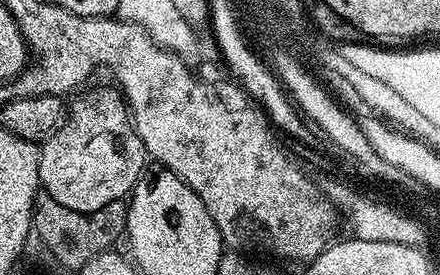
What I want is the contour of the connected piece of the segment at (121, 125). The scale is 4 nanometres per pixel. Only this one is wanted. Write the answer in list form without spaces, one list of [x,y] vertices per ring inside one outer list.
[[[116,88],[83,94],[40,151],[40,188],[72,211],[99,211],[109,203],[128,198],[146,172],[145,148],[133,130],[125,99]]]

